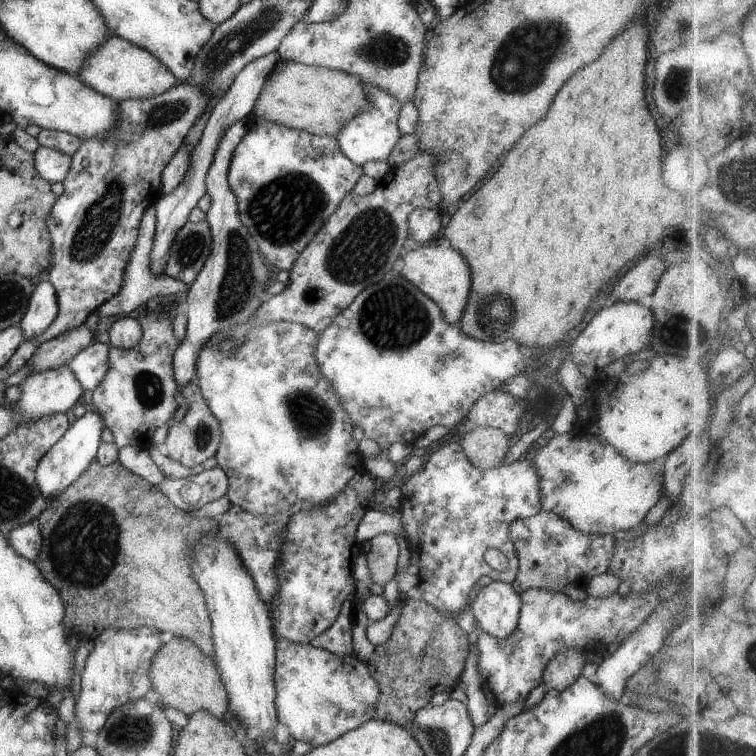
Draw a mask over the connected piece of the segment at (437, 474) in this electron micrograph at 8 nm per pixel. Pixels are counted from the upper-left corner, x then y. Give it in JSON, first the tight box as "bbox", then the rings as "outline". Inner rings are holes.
{"bbox":[396,442,541,618],"outline":[[[460,442],[444,444],[438,448],[414,476],[401,484],[403,497],[398,512],[402,514],[402,524],[406,531],[406,543],[410,550],[410,564],[396,576],[399,592],[403,601],[420,600],[434,606],[438,612],[457,618],[469,607],[470,594],[477,589],[476,582],[482,576],[489,576],[493,581],[514,582],[518,573],[518,558],[514,544],[510,541],[510,524],[535,516],[541,512],[540,480],[532,460],[523,457],[501,468],[478,469],[464,454]],[[491,548],[501,551],[508,559],[506,572],[493,570],[484,560],[484,553]]]}

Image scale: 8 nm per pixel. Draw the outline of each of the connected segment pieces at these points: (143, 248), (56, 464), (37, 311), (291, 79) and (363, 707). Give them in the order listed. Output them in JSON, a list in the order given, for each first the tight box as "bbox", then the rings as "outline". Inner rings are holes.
[{"bbox":[100,206,189,317],"outline":[[[148,206],[144,210],[144,216],[140,220],[140,228],[138,228],[138,240],[134,244],[134,250],[130,254],[130,260],[126,264],[126,270],[124,270],[124,276],[122,276],[122,288],[118,294],[114,294],[113,298],[110,298],[100,309],[100,317],[104,316],[120,316],[124,317],[125,314],[134,312],[137,308],[140,308],[142,304],[146,304],[148,300],[152,298],[163,297],[167,295],[174,296],[176,293],[184,292],[189,289],[188,284],[184,284],[180,280],[175,280],[170,276],[158,276],[154,274],[150,268],[152,268],[152,260],[150,260],[150,254],[152,254],[152,246],[154,246],[154,234],[156,234],[156,210],[155,206]]]},{"bbox":[35,410,104,500],"outline":[[[88,410],[82,418],[78,418],[66,433],[42,456],[38,467],[36,468],[35,480],[36,488],[40,490],[40,494],[48,500],[56,499],[66,488],[70,487],[79,477],[82,472],[88,469],[92,464],[92,460],[96,459],[100,442],[102,441],[102,430],[104,430],[104,418],[100,418],[98,410]]]},{"bbox":[19,280,58,341],"outline":[[[50,280],[34,282],[26,312],[19,323],[24,341],[40,336],[48,326],[52,325],[56,316],[58,316],[58,304],[54,286]]]},{"bbox":[250,63,368,136],"outline":[[[280,63],[266,78],[260,96],[250,116],[268,122],[278,122],[286,128],[304,130],[316,136],[336,136],[342,126],[356,114],[368,108],[368,96],[362,81],[355,75],[304,65],[301,63]]]},{"bbox":[275,638,380,748],"outline":[[[276,638],[275,708],[278,721],[288,728],[290,741],[300,740],[313,748],[337,740],[346,732],[355,730],[374,718],[380,688],[372,678],[367,662],[358,660],[355,654],[337,656],[332,652],[317,648],[311,644],[295,644],[286,638]]]}]

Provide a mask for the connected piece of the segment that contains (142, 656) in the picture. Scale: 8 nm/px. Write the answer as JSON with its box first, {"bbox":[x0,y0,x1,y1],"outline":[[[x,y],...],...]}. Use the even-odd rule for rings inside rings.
{"bbox":[72,627,166,735],"outline":[[[139,627],[132,630],[108,628],[96,638],[96,646],[82,670],[82,688],[74,706],[72,724],[76,724],[76,730],[82,735],[100,732],[110,712],[138,698],[146,698],[152,705],[161,704],[160,696],[152,690],[148,672],[166,637],[158,630]]]}

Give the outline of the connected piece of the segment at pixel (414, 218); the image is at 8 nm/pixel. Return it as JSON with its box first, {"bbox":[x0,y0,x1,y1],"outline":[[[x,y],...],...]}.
{"bbox":[405,209,442,245],"outline":[[[417,209],[412,210],[408,214],[405,227],[408,231],[408,237],[416,242],[421,242],[422,245],[431,243],[436,240],[436,236],[442,224],[442,212],[438,209]]]}

